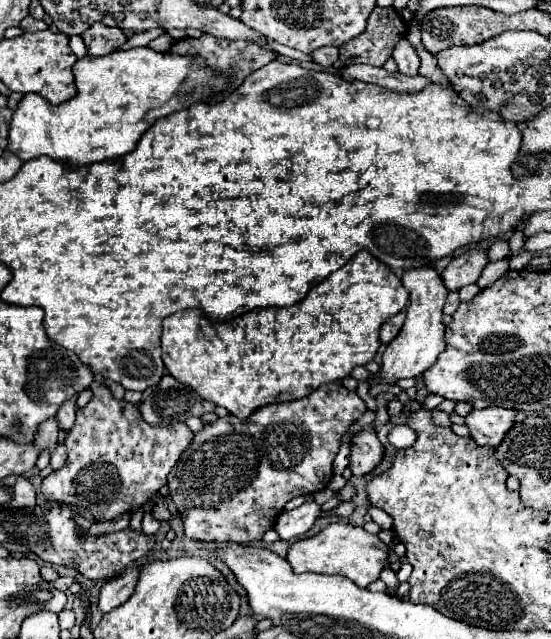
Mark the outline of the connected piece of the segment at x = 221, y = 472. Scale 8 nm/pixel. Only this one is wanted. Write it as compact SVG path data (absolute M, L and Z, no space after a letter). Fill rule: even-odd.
M332 382L306 398L258 408L246 420L228 414L206 424L168 474L168 490L182 516L184 534L212 542L260 540L288 500L326 488L332 480L338 440L364 412L366 404L356 392Z

